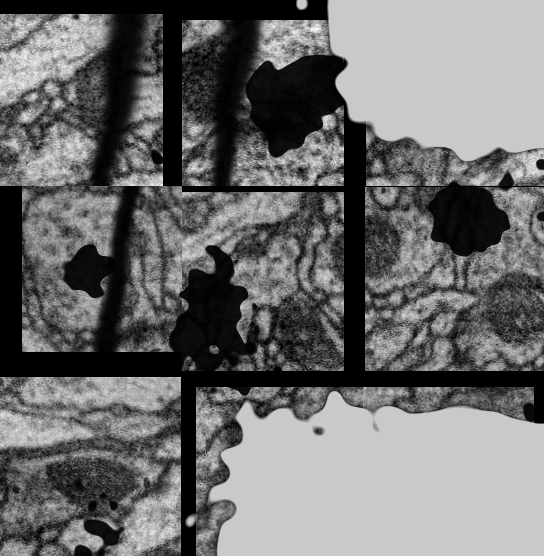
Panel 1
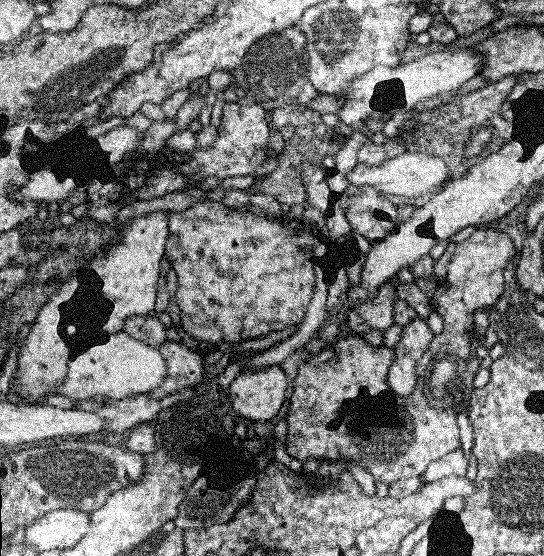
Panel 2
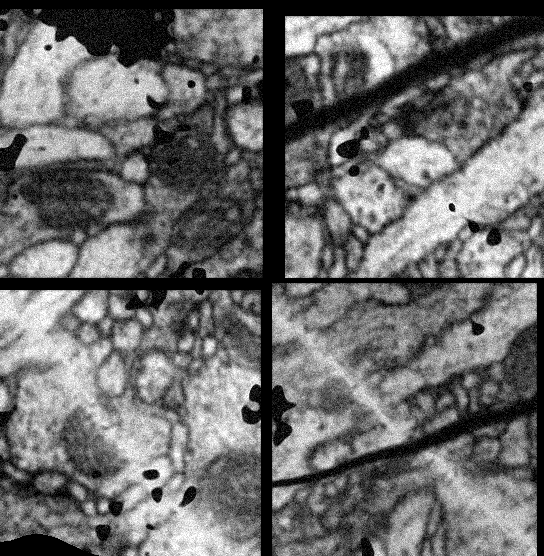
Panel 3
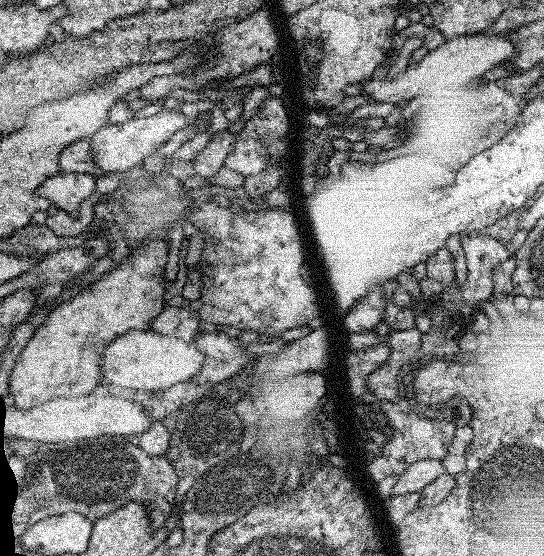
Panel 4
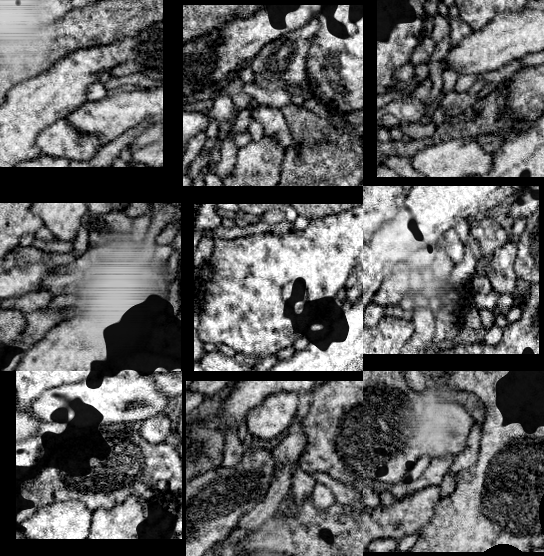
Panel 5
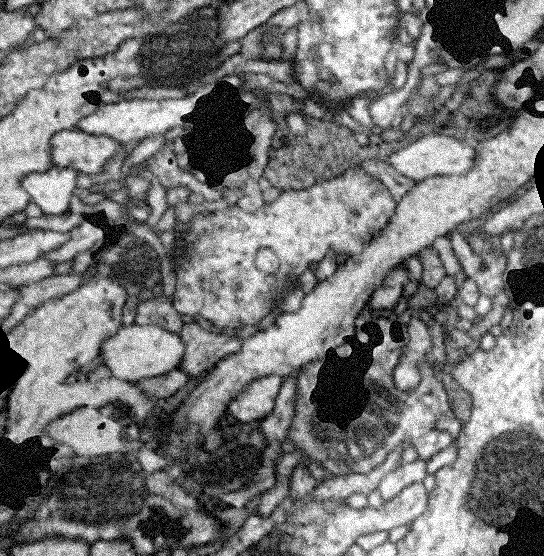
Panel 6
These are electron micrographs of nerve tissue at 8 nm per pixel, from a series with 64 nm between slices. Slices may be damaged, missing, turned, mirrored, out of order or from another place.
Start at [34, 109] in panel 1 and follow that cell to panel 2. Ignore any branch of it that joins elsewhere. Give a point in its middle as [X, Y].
[187, 114]

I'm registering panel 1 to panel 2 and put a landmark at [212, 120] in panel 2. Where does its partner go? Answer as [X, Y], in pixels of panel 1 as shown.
[38, 136]

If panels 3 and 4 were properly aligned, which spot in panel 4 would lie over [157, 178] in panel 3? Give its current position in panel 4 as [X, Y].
[177, 447]

